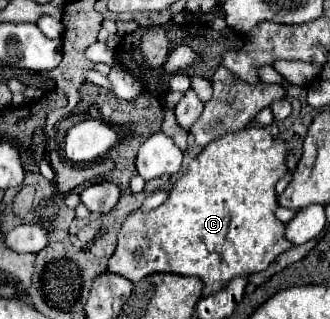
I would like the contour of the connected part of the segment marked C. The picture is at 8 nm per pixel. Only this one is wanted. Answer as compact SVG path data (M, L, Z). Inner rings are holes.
M247 127L247 129L243 129L243 131L229 133L229 135L225 135L225 137L219 137L219 139L215 139L215 141L211 141L211 143L189 163L189 169L185 171L185 175L179 177L179 179L173 183L173 187L169 189L169 197L167 197L167 201L165 201L161 207L157 207L157 209L153 209L153 211L149 211L149 213L141 213L141 211L137 209L137 211L133 211L133 213L125 219L123 229L121 229L121 233L119 233L117 249L115 249L115 253L113 253L113 257L109 259L109 267L107 267L107 269L111 269L113 273L123 275L123 277L129 279L129 281L139 281L139 279L147 277L147 275L153 273L153 271L163 271L163 273L173 271L173 273L179 273L179 275L195 275L195 277L203 279L203 283L205 283L203 297L209 295L209 293L217 293L217 291L223 289L233 277L253 275L253 273L259 273L259 271L267 269L269 263L271 263L277 255L281 255L283 251L295 247L295 243L291 243L291 241L285 237L285 223L275 217L277 197L275 197L275 191L273 191L273 189L275 189L275 183L277 183L281 177L285 177L287 171L289 171L289 167L287 167L287 155L289 155L289 143L283 141L283 139L273 139L273 137L269 135L269 131L265 131L265 127Z

